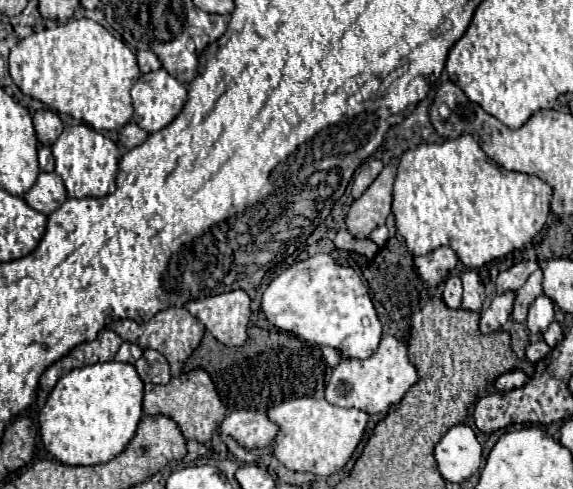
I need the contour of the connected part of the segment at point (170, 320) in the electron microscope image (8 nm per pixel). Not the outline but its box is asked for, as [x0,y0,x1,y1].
[112,308,204,376]

